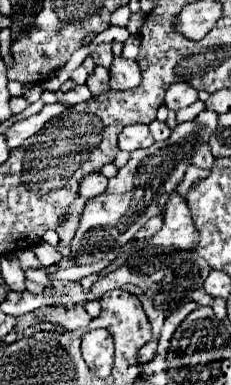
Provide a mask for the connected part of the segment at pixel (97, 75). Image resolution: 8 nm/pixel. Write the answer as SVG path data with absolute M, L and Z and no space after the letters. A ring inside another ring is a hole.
M96 67L96 69L88 75L86 85L88 85L88 89L92 91L94 97L98 97L98 95L102 95L102 93L108 93L108 91L110 91L110 73L108 73L108 69Z

